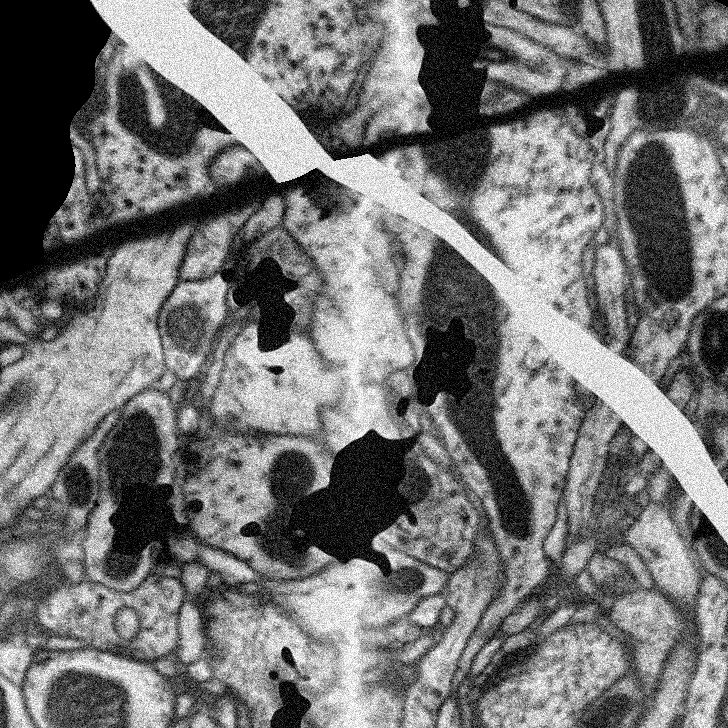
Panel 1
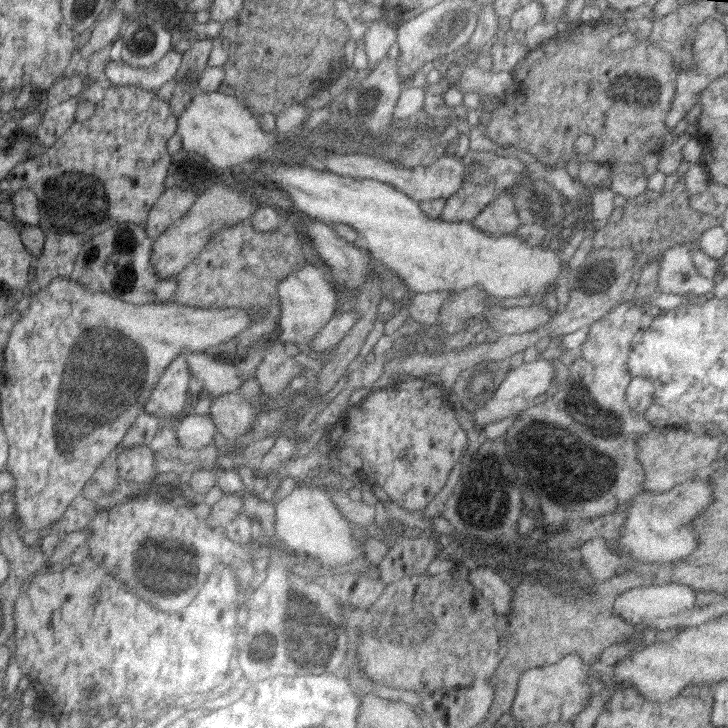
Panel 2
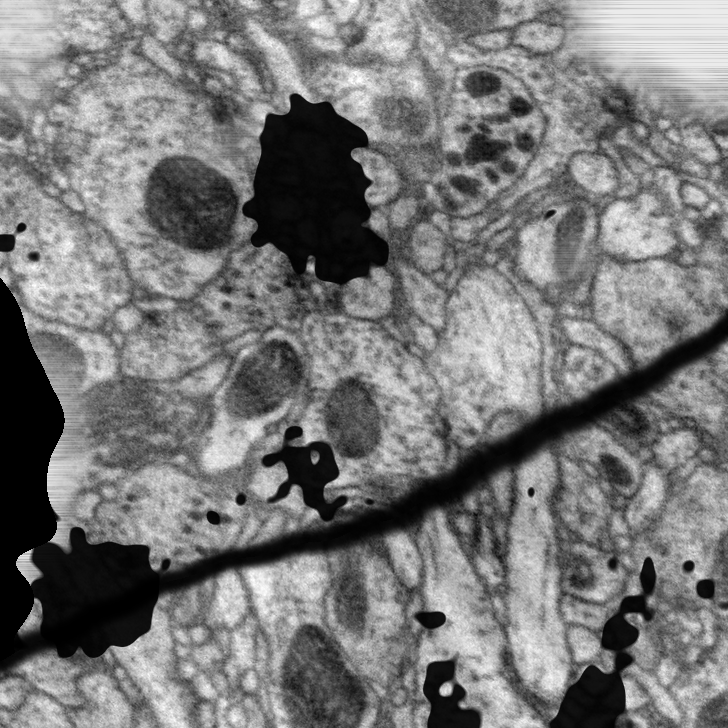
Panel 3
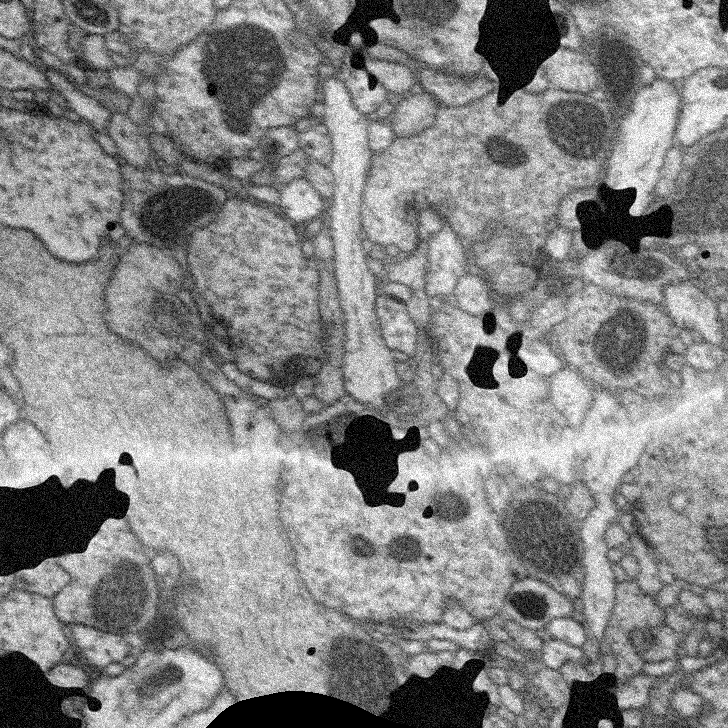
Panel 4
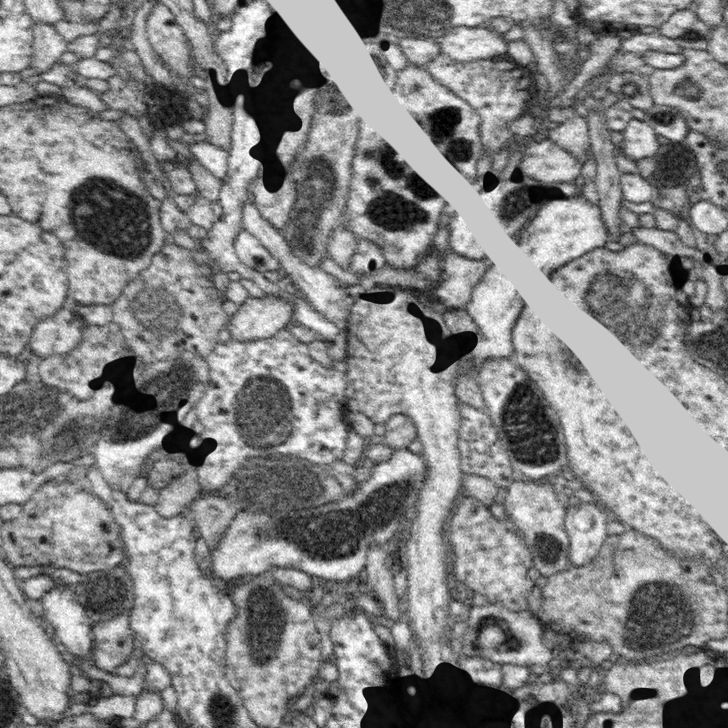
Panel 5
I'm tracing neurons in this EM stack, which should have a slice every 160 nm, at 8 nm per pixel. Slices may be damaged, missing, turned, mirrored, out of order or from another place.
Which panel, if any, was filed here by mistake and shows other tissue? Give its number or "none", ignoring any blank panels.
1

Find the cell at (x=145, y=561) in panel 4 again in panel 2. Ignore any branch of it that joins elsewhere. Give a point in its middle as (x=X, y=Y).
(x=648, y=727)

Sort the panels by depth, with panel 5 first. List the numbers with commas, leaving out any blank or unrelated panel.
5, 3, 2, 4

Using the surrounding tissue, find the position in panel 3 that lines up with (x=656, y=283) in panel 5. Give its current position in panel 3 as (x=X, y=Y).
(x=720, y=303)

